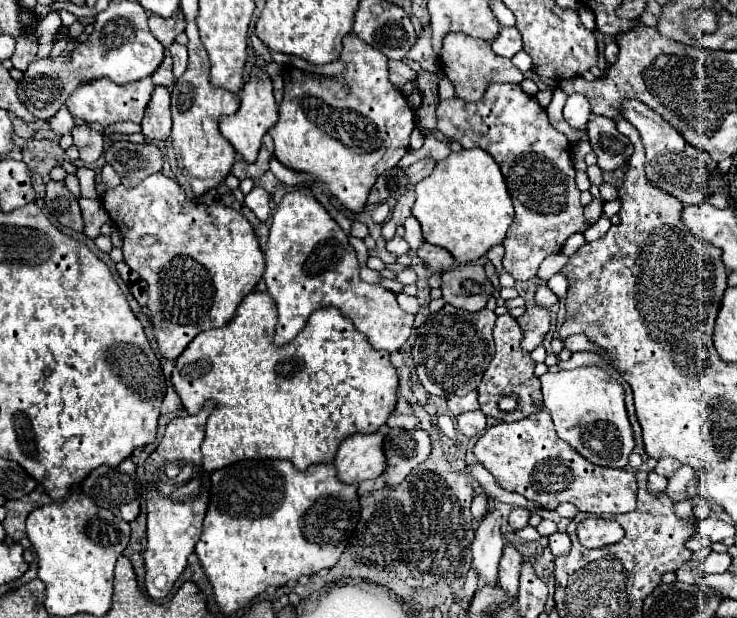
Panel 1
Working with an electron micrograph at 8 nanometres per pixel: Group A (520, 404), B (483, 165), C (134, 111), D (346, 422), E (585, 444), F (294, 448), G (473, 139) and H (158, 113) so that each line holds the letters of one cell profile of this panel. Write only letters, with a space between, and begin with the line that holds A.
A
B
C
D F
E
G
H

